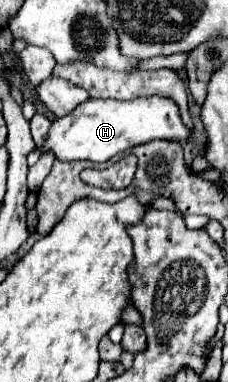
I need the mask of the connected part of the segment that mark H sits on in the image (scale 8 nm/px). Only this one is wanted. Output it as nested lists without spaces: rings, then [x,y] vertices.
[[[136,97],[132,101],[120,99],[88,99],[78,105],[70,115],[60,117],[52,123],[46,143],[42,149],[54,151],[62,161],[72,159],[90,159],[94,163],[106,163],[118,153],[124,153],[130,147],[154,141],[154,139],[186,139],[188,127],[182,123],[178,105],[170,97]]]

